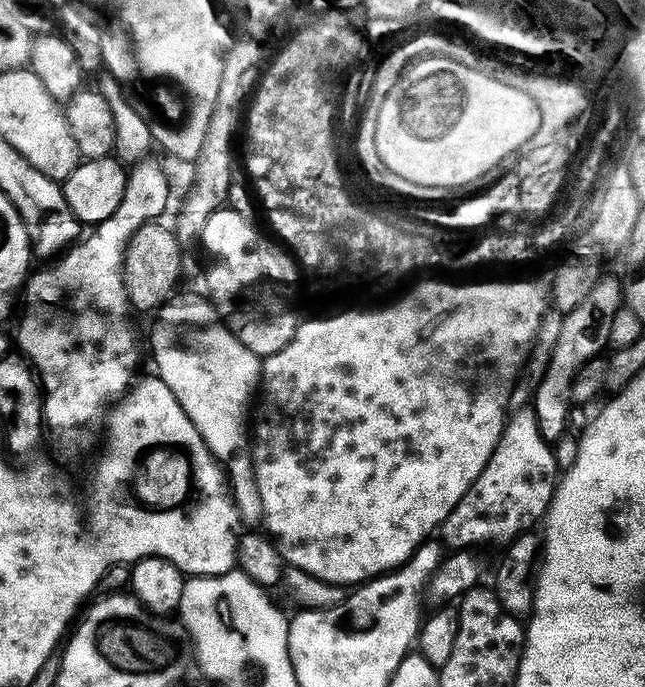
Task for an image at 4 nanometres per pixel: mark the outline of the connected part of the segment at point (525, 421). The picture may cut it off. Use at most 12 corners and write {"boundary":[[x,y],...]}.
{"boundary":[[518,409],[445,518],[443,543],[507,545],[545,519],[556,453]]}

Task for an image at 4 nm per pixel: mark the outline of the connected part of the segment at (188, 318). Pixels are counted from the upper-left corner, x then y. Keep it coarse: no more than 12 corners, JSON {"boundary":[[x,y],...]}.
{"boundary":[[207,299],[169,302],[155,371],[261,523],[250,408],[262,360]]}

